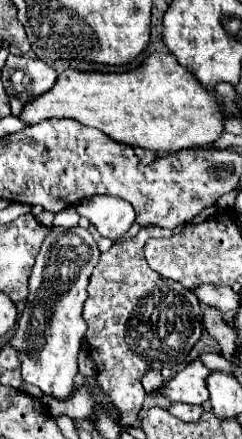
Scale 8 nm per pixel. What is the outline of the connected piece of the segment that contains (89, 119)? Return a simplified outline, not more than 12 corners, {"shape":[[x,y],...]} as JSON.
{"shape":[[172,53],[124,73],[66,69],[22,107],[174,153],[224,133]]}

